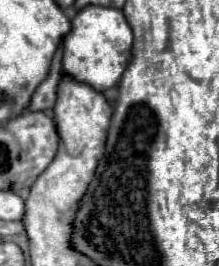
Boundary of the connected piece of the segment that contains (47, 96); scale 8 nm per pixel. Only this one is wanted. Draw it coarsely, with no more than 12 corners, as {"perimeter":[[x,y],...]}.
{"perimeter":[[62,43],[48,77],[34,91],[26,111],[44,111],[56,103],[62,75]]}

